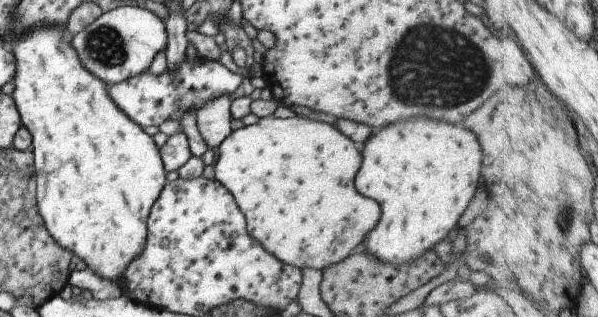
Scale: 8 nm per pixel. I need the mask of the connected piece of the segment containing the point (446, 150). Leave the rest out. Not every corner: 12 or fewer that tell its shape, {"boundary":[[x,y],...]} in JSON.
{"boundary":[[415,116],[367,138],[355,176],[381,216],[363,238],[409,264],[457,224],[481,150]]}

